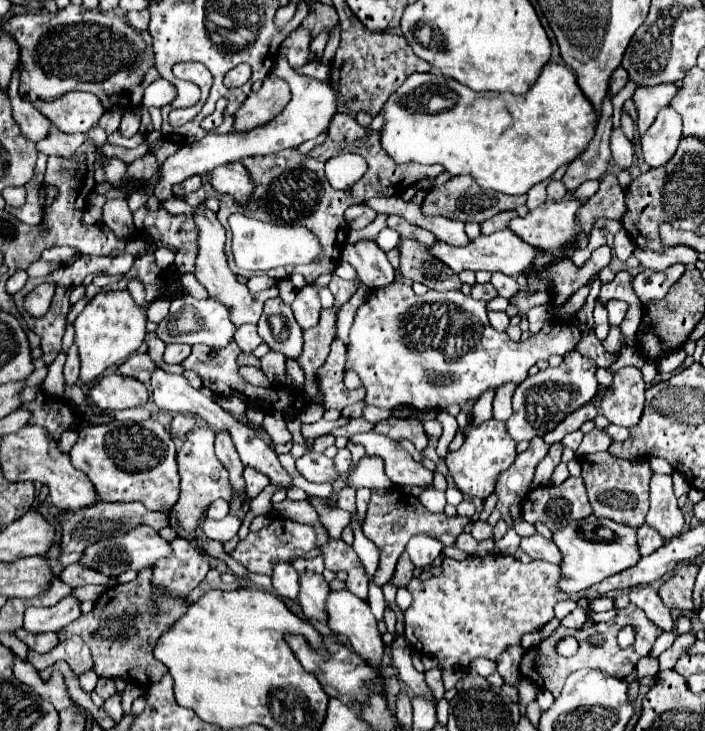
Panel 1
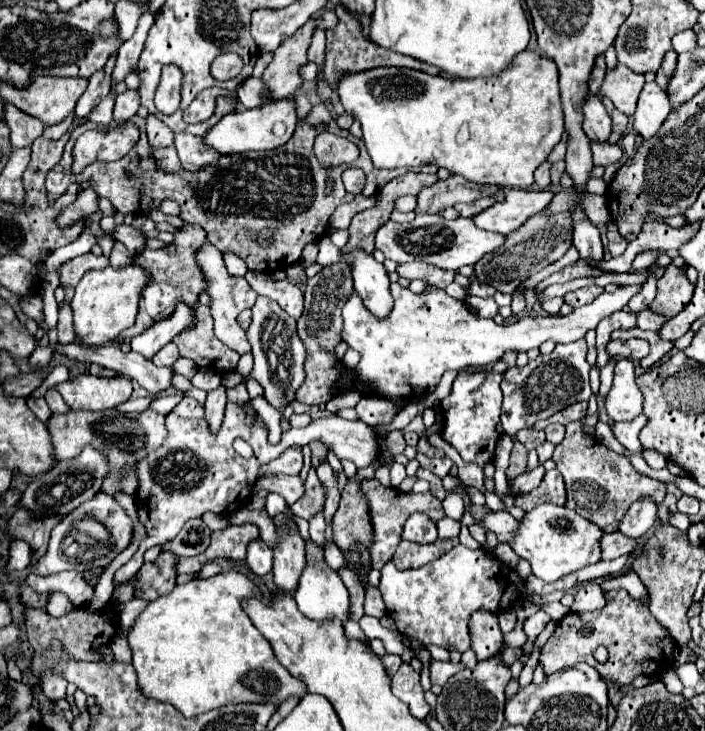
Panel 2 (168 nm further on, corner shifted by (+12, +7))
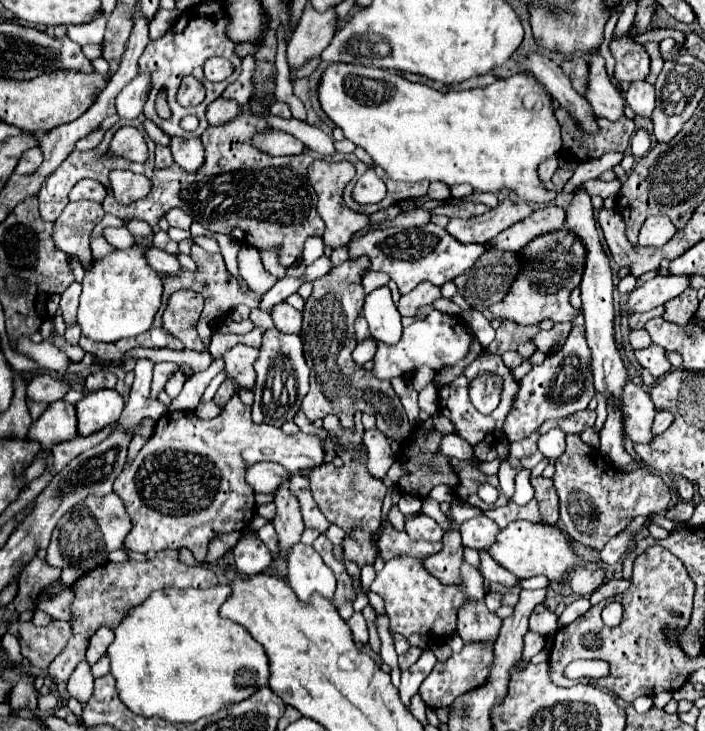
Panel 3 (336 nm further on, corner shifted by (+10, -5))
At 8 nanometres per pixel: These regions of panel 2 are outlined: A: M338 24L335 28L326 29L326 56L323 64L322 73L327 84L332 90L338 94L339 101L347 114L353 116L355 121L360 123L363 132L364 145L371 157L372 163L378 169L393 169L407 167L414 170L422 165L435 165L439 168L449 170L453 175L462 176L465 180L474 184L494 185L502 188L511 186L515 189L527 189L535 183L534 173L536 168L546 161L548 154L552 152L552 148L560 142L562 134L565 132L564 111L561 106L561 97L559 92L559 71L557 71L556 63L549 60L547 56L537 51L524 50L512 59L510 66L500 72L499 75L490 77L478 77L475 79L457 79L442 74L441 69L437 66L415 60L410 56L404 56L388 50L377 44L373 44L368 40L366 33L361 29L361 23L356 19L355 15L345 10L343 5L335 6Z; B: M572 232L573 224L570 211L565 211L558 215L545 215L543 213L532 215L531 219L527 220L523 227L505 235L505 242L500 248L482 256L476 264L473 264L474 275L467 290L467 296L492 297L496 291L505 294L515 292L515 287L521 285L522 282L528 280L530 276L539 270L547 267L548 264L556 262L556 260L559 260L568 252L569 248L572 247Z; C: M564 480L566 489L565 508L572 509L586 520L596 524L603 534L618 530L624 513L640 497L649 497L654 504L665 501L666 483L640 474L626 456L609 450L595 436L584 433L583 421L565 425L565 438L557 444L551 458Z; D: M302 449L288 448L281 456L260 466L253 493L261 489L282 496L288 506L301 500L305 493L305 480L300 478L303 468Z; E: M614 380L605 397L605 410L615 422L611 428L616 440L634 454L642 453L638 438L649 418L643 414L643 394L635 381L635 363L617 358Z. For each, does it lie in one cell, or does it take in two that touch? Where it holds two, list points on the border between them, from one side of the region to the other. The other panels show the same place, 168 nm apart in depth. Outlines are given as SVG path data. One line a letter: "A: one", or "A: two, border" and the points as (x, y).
A: two, border (441, 74), (404, 66), (370, 67), (362, 71), (346, 71), (339, 78), (336, 90)
B: two, border (472, 278), (482, 283), (488, 283), (497, 290)
C: one
D: two, border (299, 474), (277, 473), (260, 476), (257, 479)
E: two, border (642, 413), (631, 420), (615, 423)

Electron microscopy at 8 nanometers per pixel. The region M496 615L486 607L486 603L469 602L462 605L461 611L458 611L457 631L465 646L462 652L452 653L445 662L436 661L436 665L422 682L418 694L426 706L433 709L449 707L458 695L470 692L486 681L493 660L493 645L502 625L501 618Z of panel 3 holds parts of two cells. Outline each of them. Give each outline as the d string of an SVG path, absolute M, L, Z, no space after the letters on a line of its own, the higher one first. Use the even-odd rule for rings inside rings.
M469 602L458 611L458 635L465 645L493 646L499 636L501 618L491 612L486 603Z
M484 644L465 645L462 652L452 653L444 662L436 661L430 674L422 682L418 694L426 706L437 709L449 707L458 695L470 692L486 681L493 660L493 646Z

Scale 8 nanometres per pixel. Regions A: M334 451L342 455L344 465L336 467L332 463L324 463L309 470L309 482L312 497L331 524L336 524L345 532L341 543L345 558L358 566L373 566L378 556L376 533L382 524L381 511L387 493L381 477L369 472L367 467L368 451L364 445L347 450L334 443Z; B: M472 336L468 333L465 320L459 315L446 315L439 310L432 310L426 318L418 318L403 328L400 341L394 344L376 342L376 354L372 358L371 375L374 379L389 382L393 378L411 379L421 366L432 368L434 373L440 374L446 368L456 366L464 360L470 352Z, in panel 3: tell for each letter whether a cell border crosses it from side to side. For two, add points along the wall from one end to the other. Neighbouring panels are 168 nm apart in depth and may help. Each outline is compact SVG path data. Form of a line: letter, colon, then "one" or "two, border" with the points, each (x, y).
A: one
B: one

